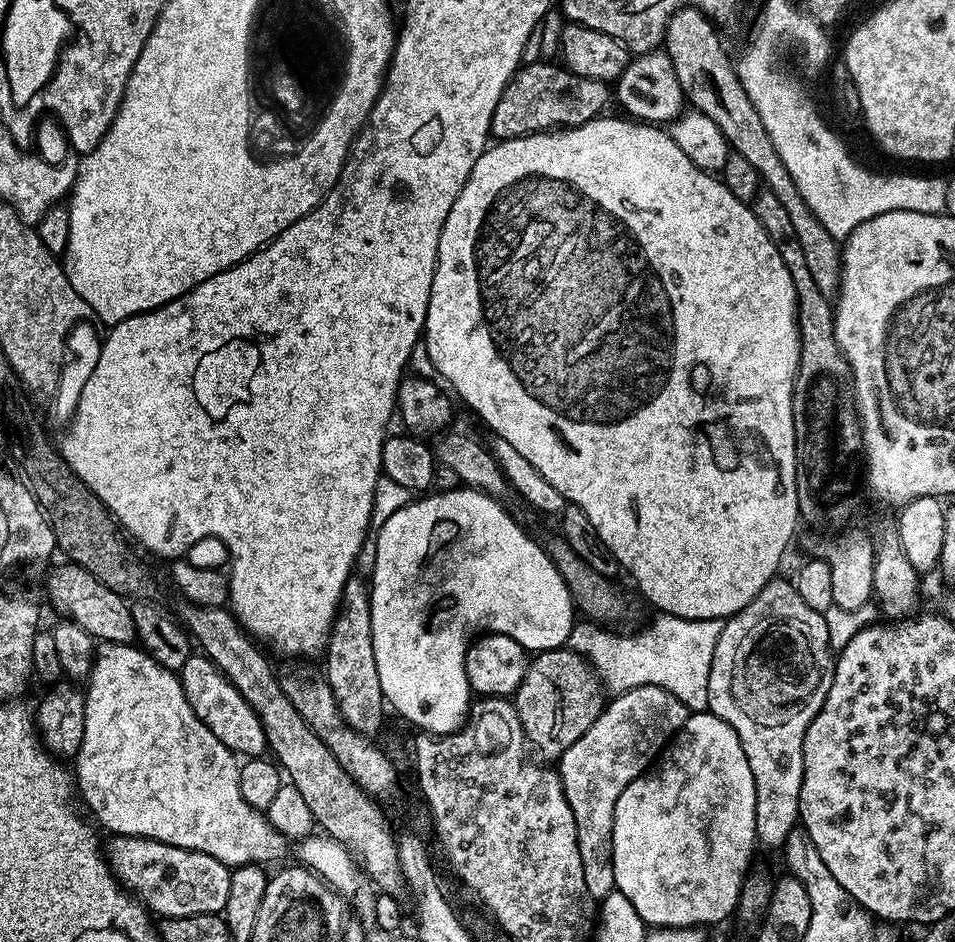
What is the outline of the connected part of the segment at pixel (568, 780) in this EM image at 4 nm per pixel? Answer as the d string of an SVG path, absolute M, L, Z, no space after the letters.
M635 687L634 690L615 695L590 729L560 757L560 781L574 811L582 870L593 900L603 900L616 886L612 865L612 827L618 798L634 778L651 767L668 740L685 725L691 713L684 702L661 687Z

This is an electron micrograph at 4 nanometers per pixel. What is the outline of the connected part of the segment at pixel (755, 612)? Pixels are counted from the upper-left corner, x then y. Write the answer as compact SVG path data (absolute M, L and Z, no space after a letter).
M772 579L769 584L762 586L758 594L740 612L735 612L724 621L724 629L718 638L718 646L714 646L714 662L710 666L710 682L708 683L708 707L718 718L722 718L738 734L742 742L742 750L746 750L746 762L750 762L750 774L754 774L754 798L756 799L756 838L759 847L783 849L787 835L797 828L800 818L800 795L802 794L802 778L804 777L804 739L810 722L822 710L826 702L826 694L830 694L832 685L832 670L834 667L834 649L828 642L828 631L824 621L824 613L816 612L802 598L799 587L788 580Z

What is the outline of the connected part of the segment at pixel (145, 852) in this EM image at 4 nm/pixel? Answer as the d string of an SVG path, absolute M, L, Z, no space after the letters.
M113 835L109 840L112 841L106 844L108 867L148 912L160 918L223 913L230 895L230 869L218 858L141 836Z

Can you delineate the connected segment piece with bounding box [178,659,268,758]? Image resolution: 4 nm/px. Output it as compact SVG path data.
M195 659L188 660L186 666L182 666L178 673L181 681L187 682L186 702L190 702L190 710L194 710L194 714L198 714L200 721L237 757L263 757L268 748L268 739L262 722L250 706L250 702L246 702L246 698L238 694L236 687L215 666L208 666L204 672L204 680L189 682L188 679L196 672L196 663Z

